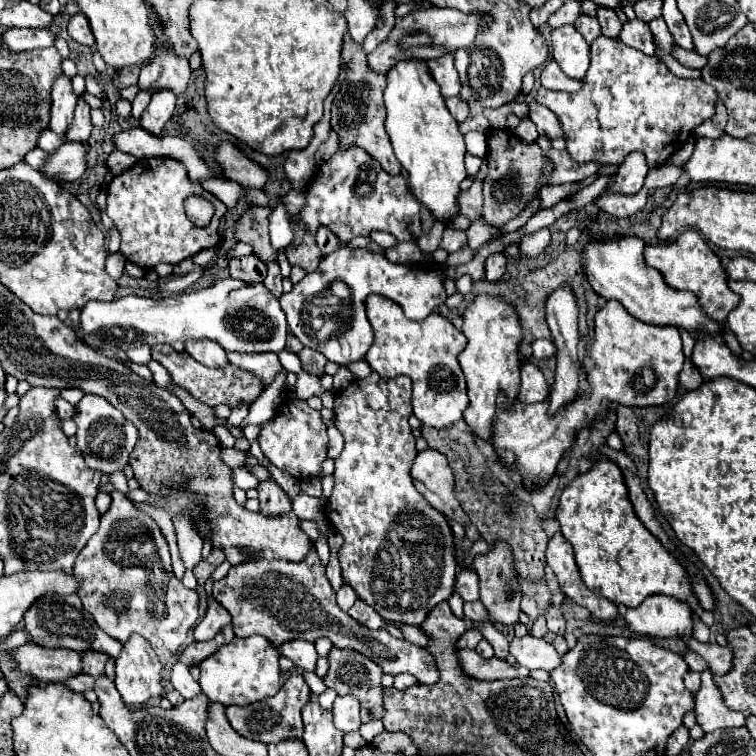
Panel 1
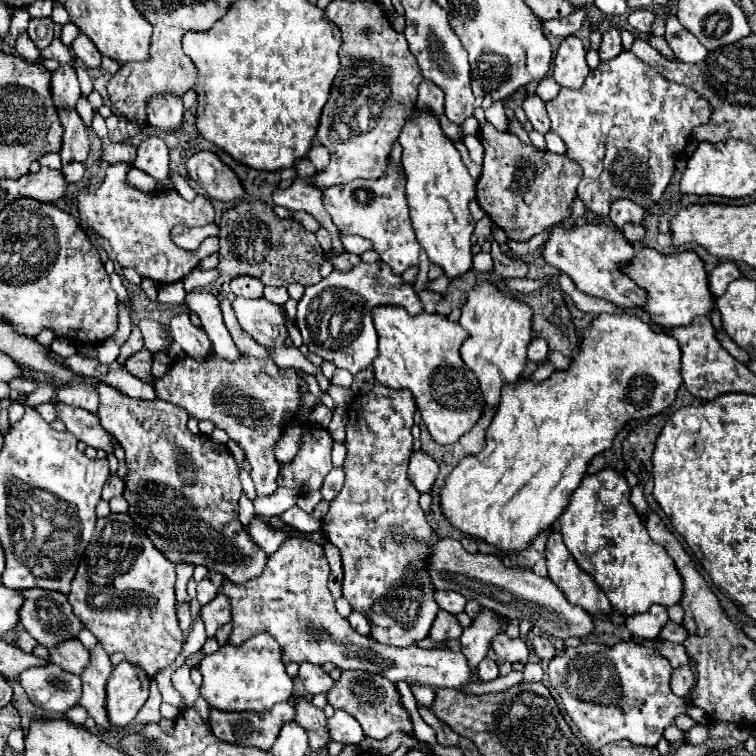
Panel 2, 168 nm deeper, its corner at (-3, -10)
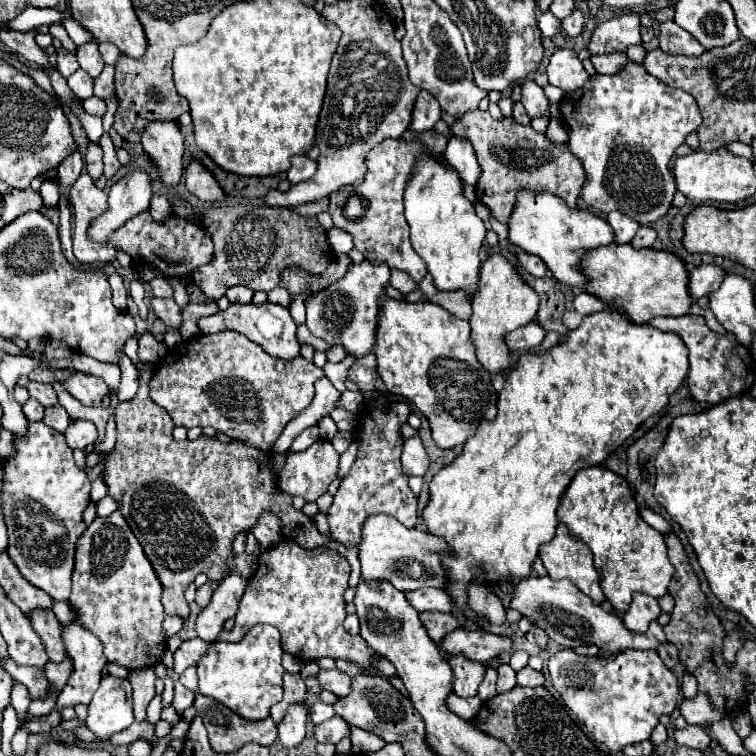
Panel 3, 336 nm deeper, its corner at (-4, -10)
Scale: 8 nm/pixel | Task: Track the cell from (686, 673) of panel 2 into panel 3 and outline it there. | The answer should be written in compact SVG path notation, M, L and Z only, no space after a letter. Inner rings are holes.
M667 643L665 647L661 647L661 651L657 651L659 657L663 659L663 663L669 667L669 669L675 669L677 663L679 663L679 653L675 647L671 647L671 643Z

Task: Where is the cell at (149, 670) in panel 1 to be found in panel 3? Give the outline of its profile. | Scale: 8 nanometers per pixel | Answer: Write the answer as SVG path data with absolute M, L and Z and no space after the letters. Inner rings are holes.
M107 675L101 679L89 703L87 729L99 739L107 739L113 733L127 729L133 723L132 686L128 679Z

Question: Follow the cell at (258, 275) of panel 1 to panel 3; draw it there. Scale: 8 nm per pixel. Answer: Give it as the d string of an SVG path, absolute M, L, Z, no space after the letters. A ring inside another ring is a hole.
M235 285L235 287L229 287L227 297L231 303L249 303L253 299L253 289L245 285Z

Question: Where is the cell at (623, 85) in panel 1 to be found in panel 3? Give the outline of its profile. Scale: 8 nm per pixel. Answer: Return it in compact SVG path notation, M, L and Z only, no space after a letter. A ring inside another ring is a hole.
M629 61L615 75L593 75L585 81L585 85L561 101L561 119L567 125L569 151L581 159L587 181L581 189L581 199L603 213L613 209L629 215L637 223L645 225L661 219L671 207L671 199L675 195L675 177L671 175L669 163L675 155L675 149L685 141L685 137L701 125L701 111L695 99L683 89L669 87L659 81L641 63Z

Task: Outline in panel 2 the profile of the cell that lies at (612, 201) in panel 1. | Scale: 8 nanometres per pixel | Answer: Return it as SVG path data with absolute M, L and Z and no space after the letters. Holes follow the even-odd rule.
M628 223L628 225L622 229L622 233L624 233L626 239L632 243L632 247L640 247L640 245L642 245L642 239L644 239L644 235L646 235L646 229L644 229L642 225L632 225L632 223Z

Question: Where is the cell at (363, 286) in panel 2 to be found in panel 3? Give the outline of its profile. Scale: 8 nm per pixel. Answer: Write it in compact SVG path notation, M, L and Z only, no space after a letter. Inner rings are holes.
M371 261L353 263L347 271L347 275L329 287L323 287L317 293L311 293L305 299L307 307L307 329L319 337L325 339L329 345L341 345L345 347L347 355L361 359L373 351L375 335L377 335L377 299L381 293L385 293L385 287L389 285L389 267L385 263L375 265Z

